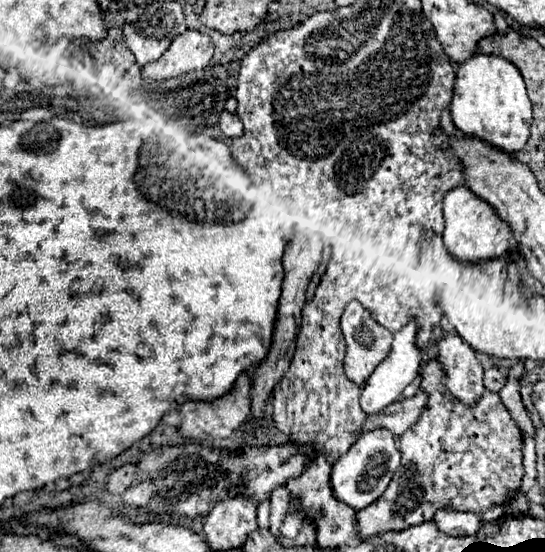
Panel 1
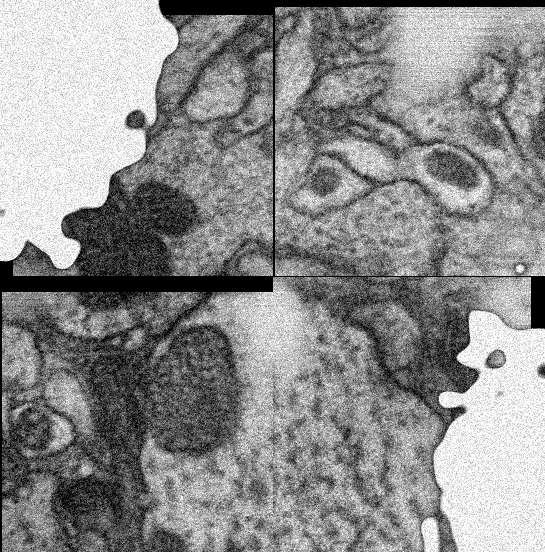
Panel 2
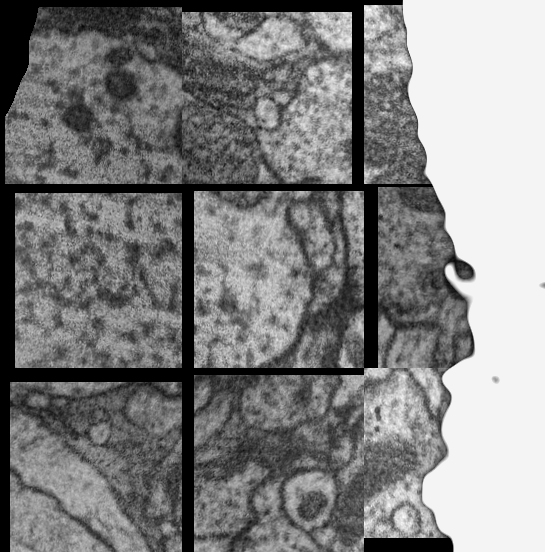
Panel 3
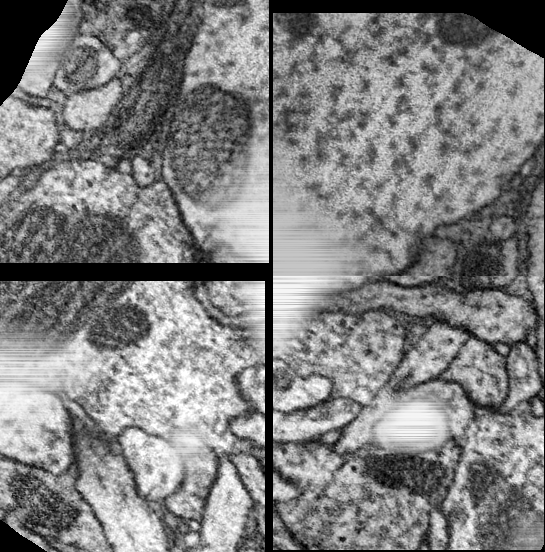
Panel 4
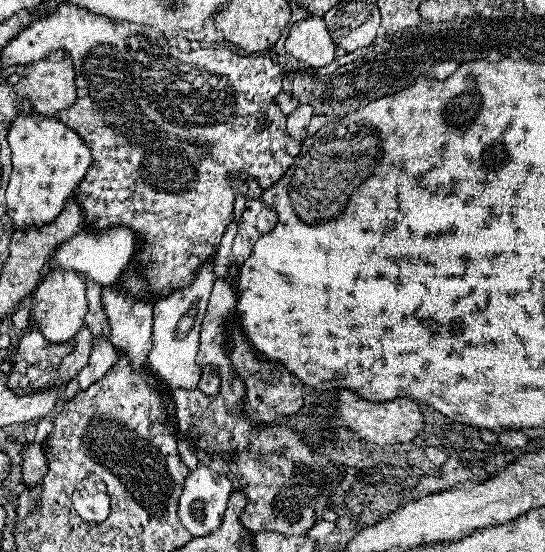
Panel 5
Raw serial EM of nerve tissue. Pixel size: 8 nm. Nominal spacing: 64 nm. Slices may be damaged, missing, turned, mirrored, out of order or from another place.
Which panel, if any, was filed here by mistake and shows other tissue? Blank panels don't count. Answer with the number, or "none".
none

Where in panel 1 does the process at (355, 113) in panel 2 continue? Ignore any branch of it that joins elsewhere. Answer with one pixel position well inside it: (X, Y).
(397, 419)

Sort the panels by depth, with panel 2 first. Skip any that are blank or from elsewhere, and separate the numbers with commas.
2, 1, 4, 3, 5

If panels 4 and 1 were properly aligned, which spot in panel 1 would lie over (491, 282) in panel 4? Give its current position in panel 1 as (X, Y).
(206, 488)

